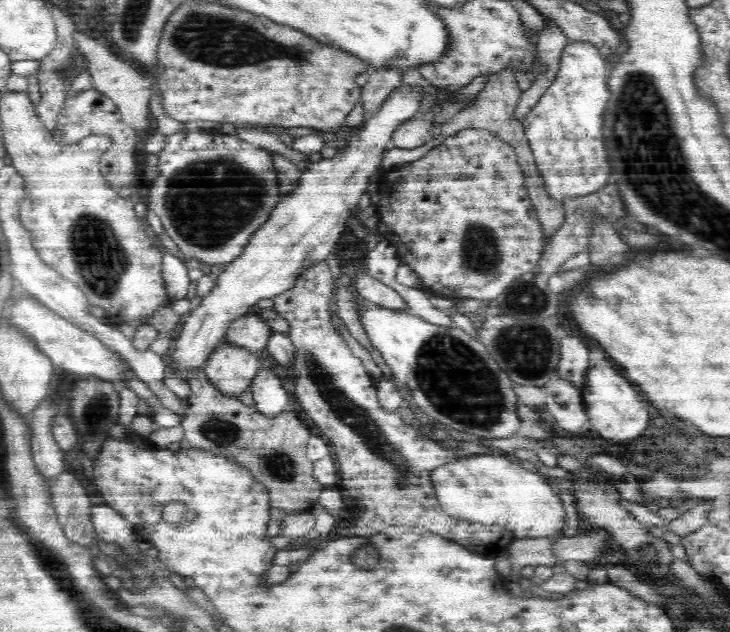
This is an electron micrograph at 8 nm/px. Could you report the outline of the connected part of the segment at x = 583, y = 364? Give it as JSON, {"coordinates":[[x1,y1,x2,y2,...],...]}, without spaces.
{"coordinates":[[572,335,564,337,560,341,559,360,556,366,558,378,582,389,590,371,589,344,580,338,572,338]]}

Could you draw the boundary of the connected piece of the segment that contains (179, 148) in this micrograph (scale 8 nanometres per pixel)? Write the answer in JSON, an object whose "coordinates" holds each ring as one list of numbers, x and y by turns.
{"coordinates":[[212,129,208,132,207,130,197,132,186,131,184,133,168,135,166,146,158,155,160,160,160,174,148,184,150,189,150,203,146,207,159,216,165,232,174,240,176,246,185,255,186,259,194,258,210,266,221,266,235,260,242,252,244,246,248,244,249,238,271,218,272,211,278,208,280,202,284,200,284,196,280,194,280,170,279,164,277,164,277,161,283,159,283,156,272,152,272,150,266,150,266,148,256,148,254,144,246,142,246,140,242,140,242,138,238,138,237,136,224,134,221,130]]}

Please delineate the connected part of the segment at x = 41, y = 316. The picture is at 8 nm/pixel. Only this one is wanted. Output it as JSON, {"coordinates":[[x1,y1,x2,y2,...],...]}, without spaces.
{"coordinates":[[24,296,21,299,16,299,12,310,8,310,7,314,11,315,13,323,25,330,37,342,39,349,65,372,96,377,118,387,126,387,126,384,131,383,132,379,139,379,138,372,135,372,130,364,127,364,127,360,106,346,97,336,78,328,75,324,48,310,44,305,36,303,30,297]]}

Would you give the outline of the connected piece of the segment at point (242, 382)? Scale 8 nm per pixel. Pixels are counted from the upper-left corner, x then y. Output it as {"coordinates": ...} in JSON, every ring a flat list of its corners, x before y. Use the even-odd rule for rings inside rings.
{"coordinates":[[225,337,214,344,203,366,206,376,222,392,233,396,246,390,261,364,255,351]]}

